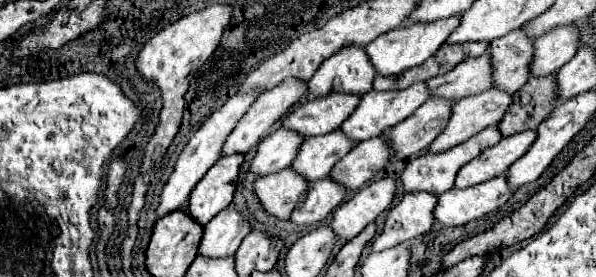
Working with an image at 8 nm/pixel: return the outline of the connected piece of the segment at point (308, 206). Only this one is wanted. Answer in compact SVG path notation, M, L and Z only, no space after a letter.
M330 176L316 180L308 186L308 192L300 198L292 212L292 222L304 226L314 226L322 222L330 212L334 212L346 196L346 188L340 186L340 182L332 180Z

